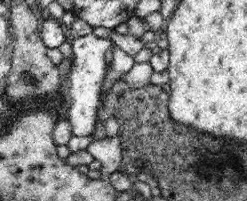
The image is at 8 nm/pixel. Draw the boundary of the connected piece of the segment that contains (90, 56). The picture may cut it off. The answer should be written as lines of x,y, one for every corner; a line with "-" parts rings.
89,33
78,38
70,38
74,62
69,73
69,124
73,136
84,136
95,129
97,121
97,101
102,91
102,81
106,74
105,53
111,49
113,42
109,38
99,38

